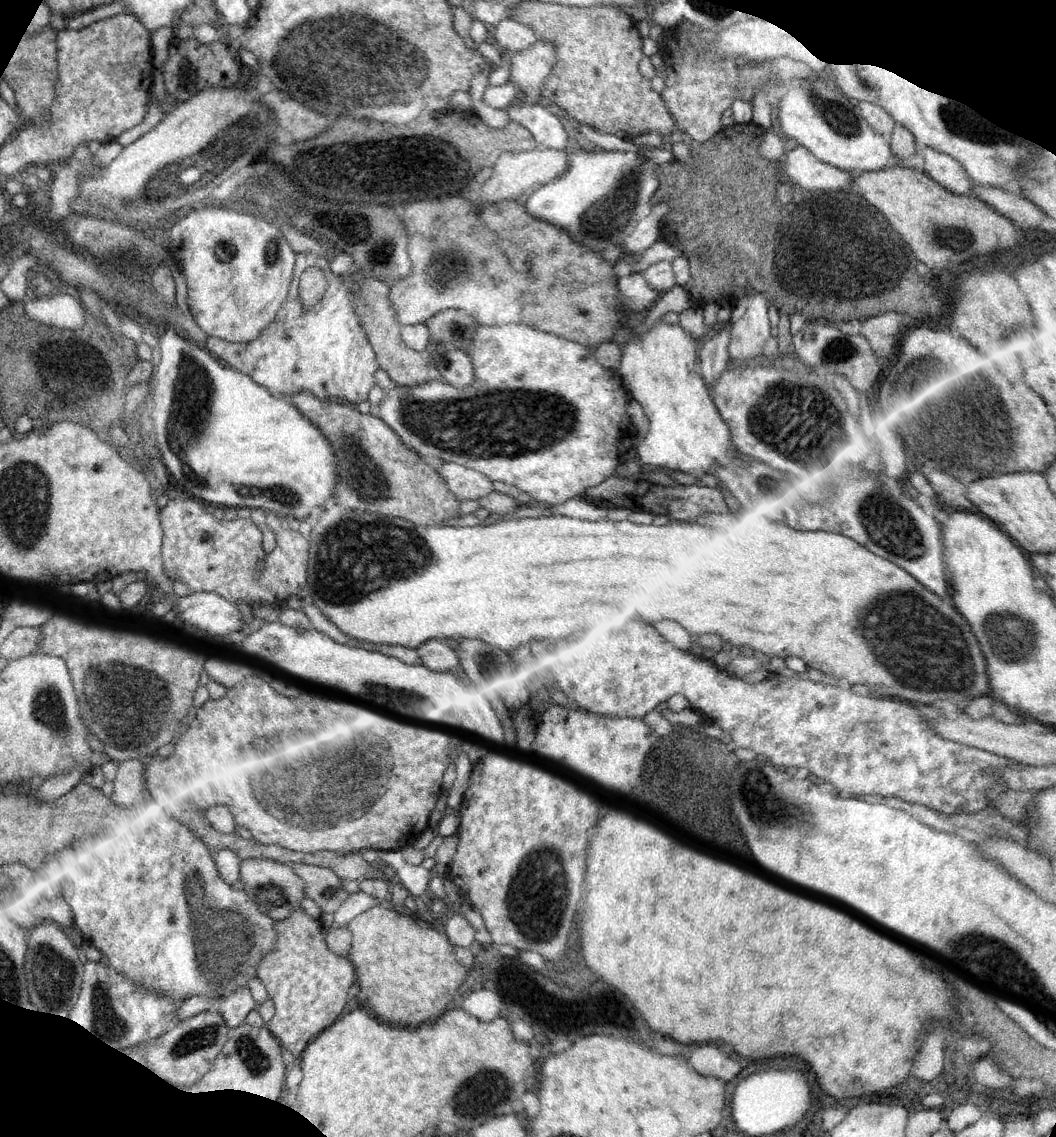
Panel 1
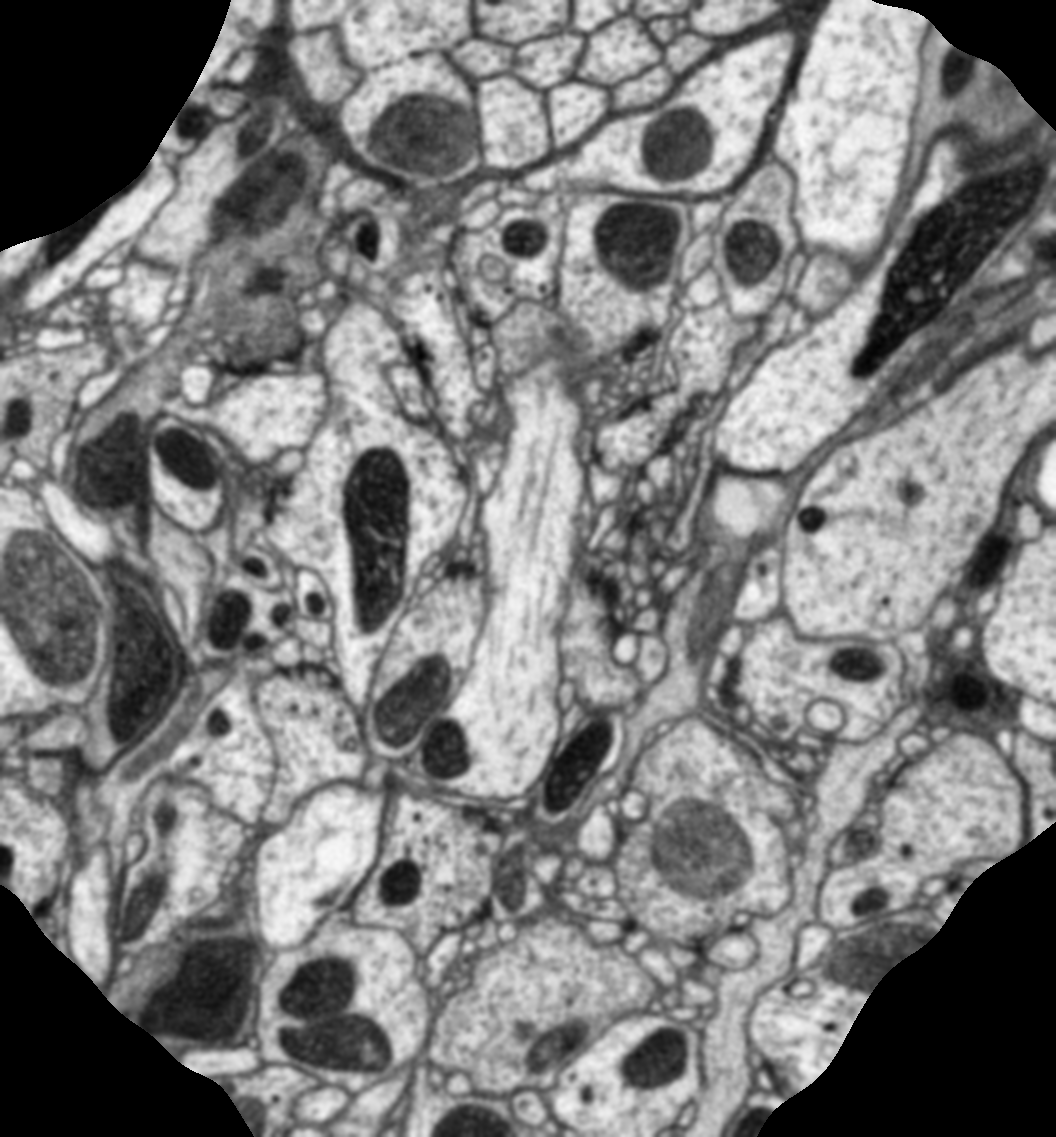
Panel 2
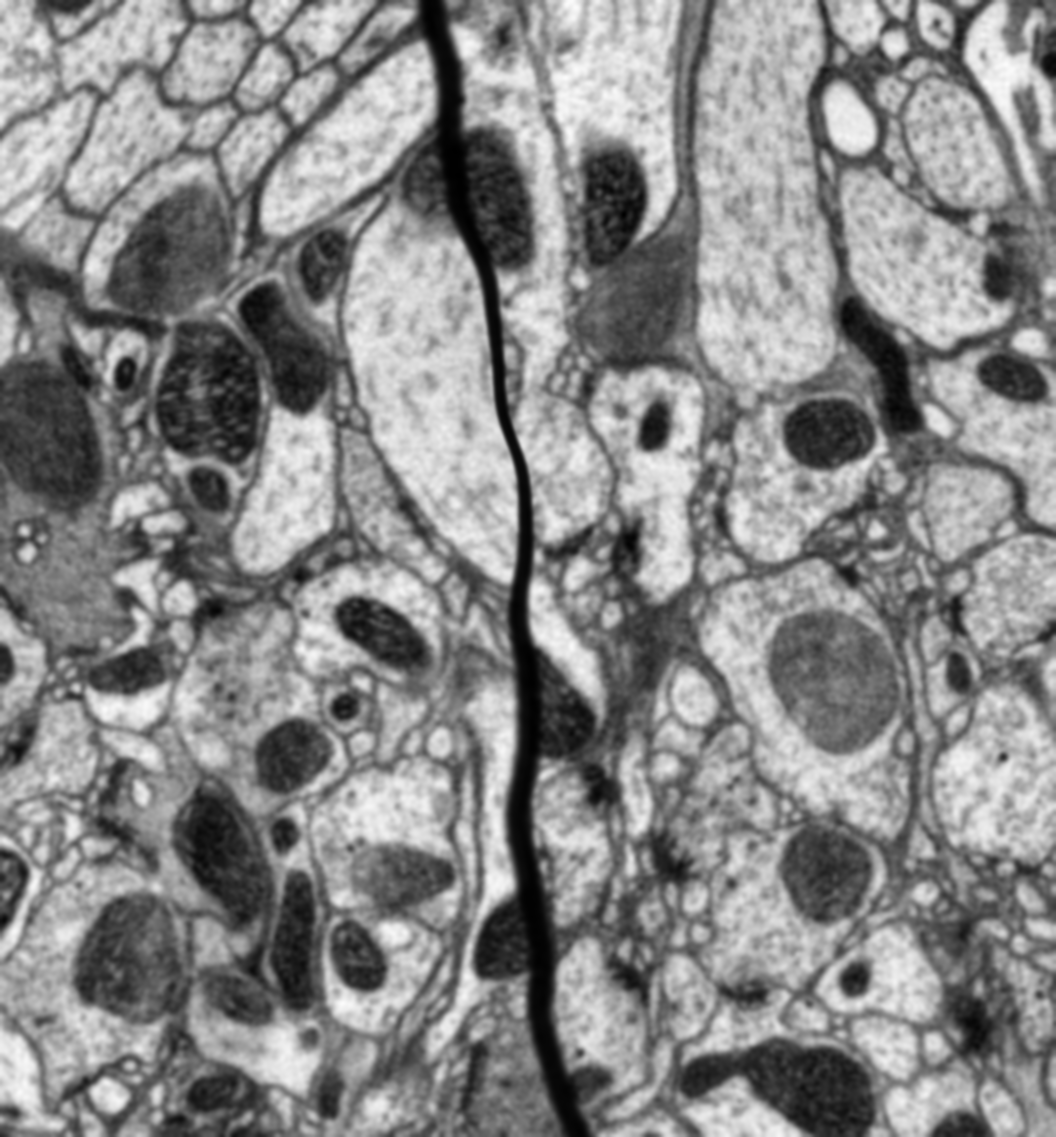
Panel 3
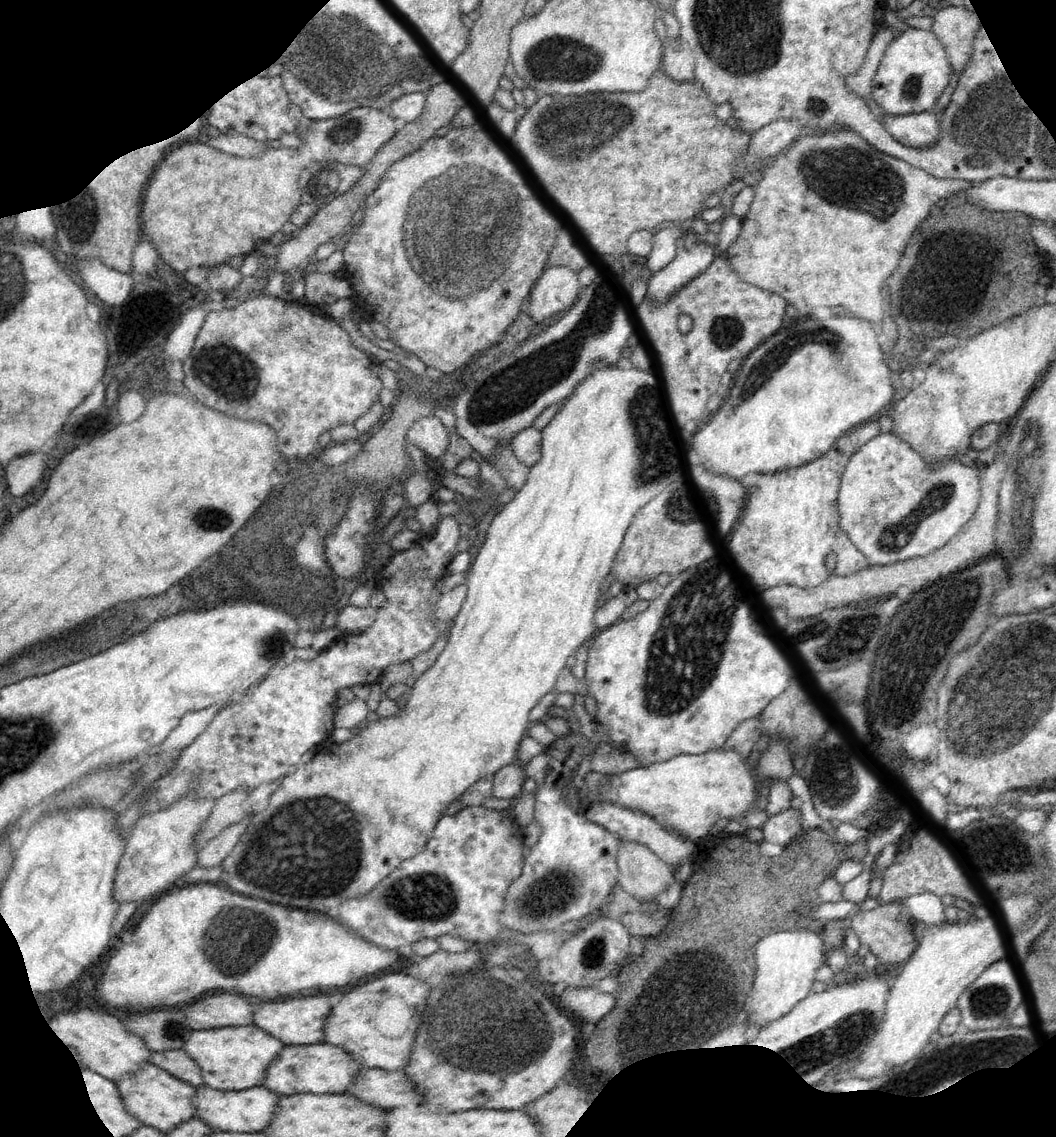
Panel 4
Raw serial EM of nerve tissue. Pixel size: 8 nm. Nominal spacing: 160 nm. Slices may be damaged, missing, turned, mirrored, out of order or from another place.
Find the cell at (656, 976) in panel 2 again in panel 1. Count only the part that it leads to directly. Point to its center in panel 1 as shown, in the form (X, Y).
(128, 785)

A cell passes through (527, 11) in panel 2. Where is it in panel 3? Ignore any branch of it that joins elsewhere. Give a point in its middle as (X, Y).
(211, 59)

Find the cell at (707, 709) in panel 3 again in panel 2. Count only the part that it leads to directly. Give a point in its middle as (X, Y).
(596, 839)

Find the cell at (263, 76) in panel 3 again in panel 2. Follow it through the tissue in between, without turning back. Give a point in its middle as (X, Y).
(540, 66)

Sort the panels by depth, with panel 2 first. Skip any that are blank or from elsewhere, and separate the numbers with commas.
2, 4, 1, 3

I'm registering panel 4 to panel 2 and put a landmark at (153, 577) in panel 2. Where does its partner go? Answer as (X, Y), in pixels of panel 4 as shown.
(865, 693)

